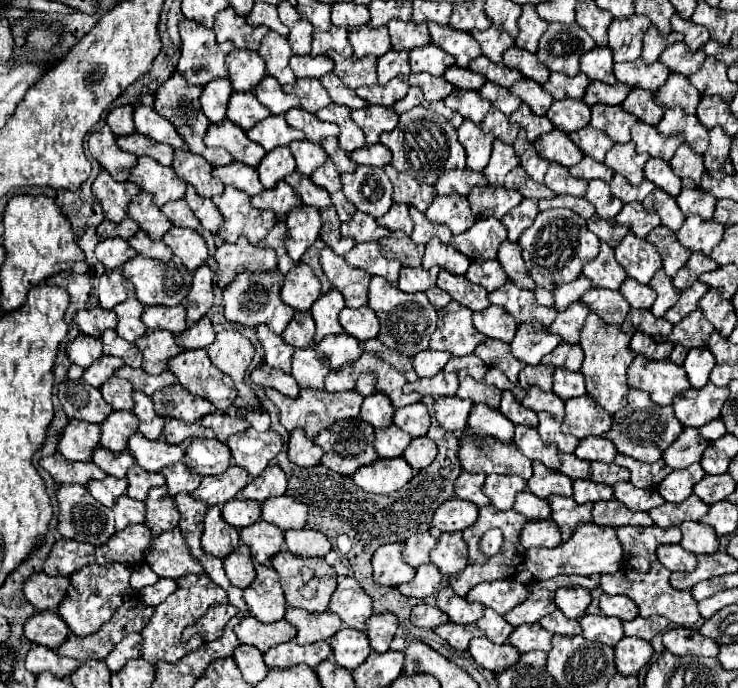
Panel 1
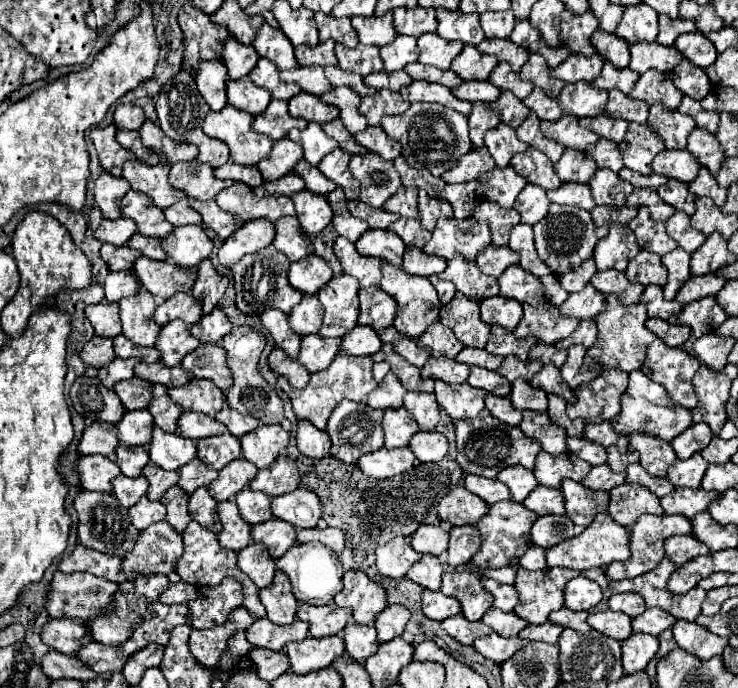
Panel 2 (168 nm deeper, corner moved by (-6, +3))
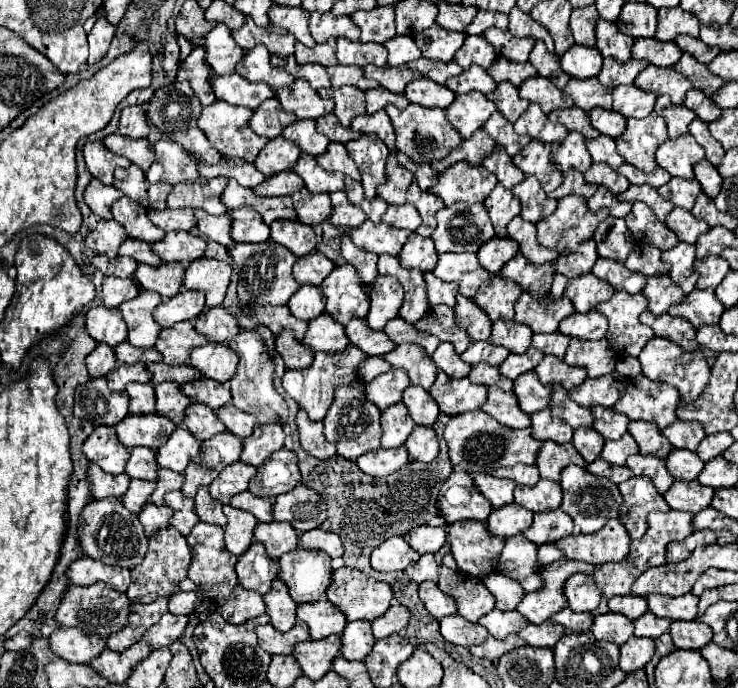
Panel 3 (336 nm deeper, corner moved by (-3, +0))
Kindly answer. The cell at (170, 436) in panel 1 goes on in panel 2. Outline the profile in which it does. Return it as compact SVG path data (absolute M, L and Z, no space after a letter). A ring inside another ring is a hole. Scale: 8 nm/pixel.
M193 410L183 412L179 416L177 424L179 424L179 434L185 436L185 438L193 438L193 440L227 432L225 424L217 422L213 416L203 414L203 412L193 412Z

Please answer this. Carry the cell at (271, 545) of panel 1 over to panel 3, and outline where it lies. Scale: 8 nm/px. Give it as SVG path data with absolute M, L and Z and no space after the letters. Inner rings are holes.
M258 523L254 529L254 539L266 547L266 553L278 561L280 555L294 551L298 547L298 533L290 523Z

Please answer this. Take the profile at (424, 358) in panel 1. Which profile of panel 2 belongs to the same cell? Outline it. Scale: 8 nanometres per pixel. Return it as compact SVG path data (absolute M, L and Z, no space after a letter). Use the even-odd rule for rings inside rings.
M441 320L433 322L425 330L425 334L419 338L419 346L427 346L427 348L431 348L431 354L435 354L435 356L445 354L447 358L455 358L463 350L463 344L455 338L453 330L447 328L445 324L441 324Z

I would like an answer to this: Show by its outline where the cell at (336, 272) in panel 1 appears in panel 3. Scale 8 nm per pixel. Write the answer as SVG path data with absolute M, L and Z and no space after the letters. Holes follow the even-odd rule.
M346 233L342 235L340 253L342 253L344 261L356 269L356 273L360 275L360 279L362 279L366 285L372 283L372 281L378 277L378 271L376 271L378 255L368 253L368 251L358 251L358 247L354 247L354 243L350 243L350 237L348 237Z

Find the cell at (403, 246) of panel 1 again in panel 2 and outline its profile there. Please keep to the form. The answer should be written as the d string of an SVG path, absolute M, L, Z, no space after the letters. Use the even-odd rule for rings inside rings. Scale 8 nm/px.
M399 218L397 222L389 224L389 230L397 232L405 240L405 244L419 246L419 248L423 248L425 240L429 240L431 236L431 232L421 226L419 218Z

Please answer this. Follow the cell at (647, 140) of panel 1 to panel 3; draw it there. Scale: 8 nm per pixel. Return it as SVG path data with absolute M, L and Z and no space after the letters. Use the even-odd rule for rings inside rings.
M660 95L656 99L654 111L660 117L664 117L664 121L668 125L668 137L670 139L678 139L680 135L684 135L688 131L688 125L696 117L694 111L690 111L688 107L684 107L684 105L672 105L668 95Z

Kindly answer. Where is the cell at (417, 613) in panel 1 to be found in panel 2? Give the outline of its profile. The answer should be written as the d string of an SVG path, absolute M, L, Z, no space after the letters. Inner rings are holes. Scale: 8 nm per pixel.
M423 590L423 612L431 620L445 620L461 612L461 604L455 598L445 596L443 592Z

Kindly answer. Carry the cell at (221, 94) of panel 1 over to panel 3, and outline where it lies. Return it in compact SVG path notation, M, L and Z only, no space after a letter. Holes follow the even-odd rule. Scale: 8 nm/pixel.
M194 49L182 63L180 63L180 73L178 81L188 81L194 93L200 97L202 105L212 105L216 101L216 95L210 85L212 77L212 67L206 63L206 53L202 49Z

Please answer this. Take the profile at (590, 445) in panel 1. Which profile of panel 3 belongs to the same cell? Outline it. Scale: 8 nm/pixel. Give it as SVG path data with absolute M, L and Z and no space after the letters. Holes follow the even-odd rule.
M594 407L592 417L594 417L594 429L604 439L620 439L628 431L630 419L626 419L626 415L622 413L614 413L612 409Z

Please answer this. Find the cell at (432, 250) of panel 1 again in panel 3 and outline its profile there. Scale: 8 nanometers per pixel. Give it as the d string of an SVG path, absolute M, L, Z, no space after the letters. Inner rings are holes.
M454 203L436 215L438 227L430 235L438 253L476 253L482 243L492 239L494 227L482 203Z

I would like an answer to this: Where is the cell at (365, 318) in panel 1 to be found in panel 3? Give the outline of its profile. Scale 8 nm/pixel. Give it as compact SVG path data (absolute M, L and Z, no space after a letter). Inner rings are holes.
M376 277L376 281L368 287L370 311L366 323L374 331L382 331L384 325L398 317L398 309L402 305L402 285L394 277Z

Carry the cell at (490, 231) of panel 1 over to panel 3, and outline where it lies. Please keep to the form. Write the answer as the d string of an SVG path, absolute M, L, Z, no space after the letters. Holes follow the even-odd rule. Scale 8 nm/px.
M500 183L494 187L494 191L486 197L484 201L488 213L490 213L490 219L492 219L492 225L494 225L494 231L496 231L496 237L504 239L508 237L506 235L506 227L508 223L520 215L520 203L518 199L514 199L512 191L506 191Z

